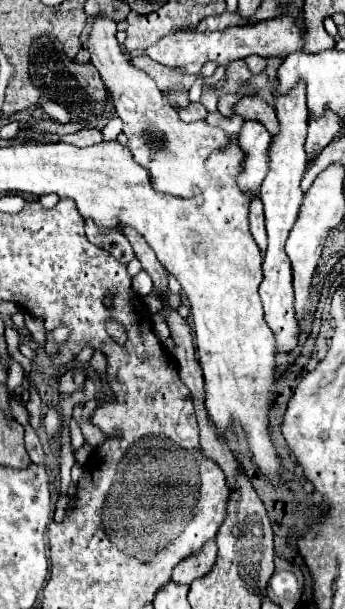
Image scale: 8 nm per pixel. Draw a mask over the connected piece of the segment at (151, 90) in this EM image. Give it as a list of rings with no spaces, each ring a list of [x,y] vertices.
[[[96,16],[88,38],[88,50],[92,54],[92,64],[100,72],[114,102],[116,116],[124,122],[122,132],[128,138],[128,148],[134,160],[150,172],[152,186],[164,194],[194,198],[200,190],[204,160],[212,152],[224,150],[230,144],[230,136],[222,128],[210,126],[206,120],[184,124],[178,118],[178,112],[168,104],[168,100],[164,100],[158,86],[154,86],[154,80],[130,64],[128,56],[116,42],[116,22]]]

